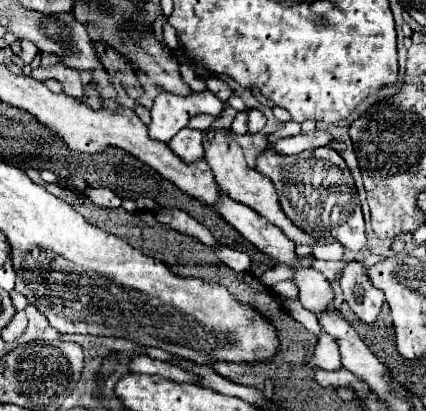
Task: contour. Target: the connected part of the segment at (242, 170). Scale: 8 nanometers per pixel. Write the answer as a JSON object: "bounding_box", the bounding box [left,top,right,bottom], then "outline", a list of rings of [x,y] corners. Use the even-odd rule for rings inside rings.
{"bounding_box":[202,130,334,244],"outline":[[[204,130],[202,132],[202,142],[204,142],[204,160],[210,164],[214,178],[218,182],[218,186],[222,186],[222,190],[234,198],[236,202],[242,202],[246,206],[250,206],[252,210],[256,210],[258,214],[262,214],[268,222],[276,224],[294,244],[314,244],[314,242],[334,242],[334,238],[312,238],[308,234],[302,234],[300,228],[296,228],[280,210],[278,204],[278,194],[270,182],[270,178],[266,178],[264,174],[258,174],[256,170],[248,168],[242,148],[234,142],[234,134],[230,130]]]}

